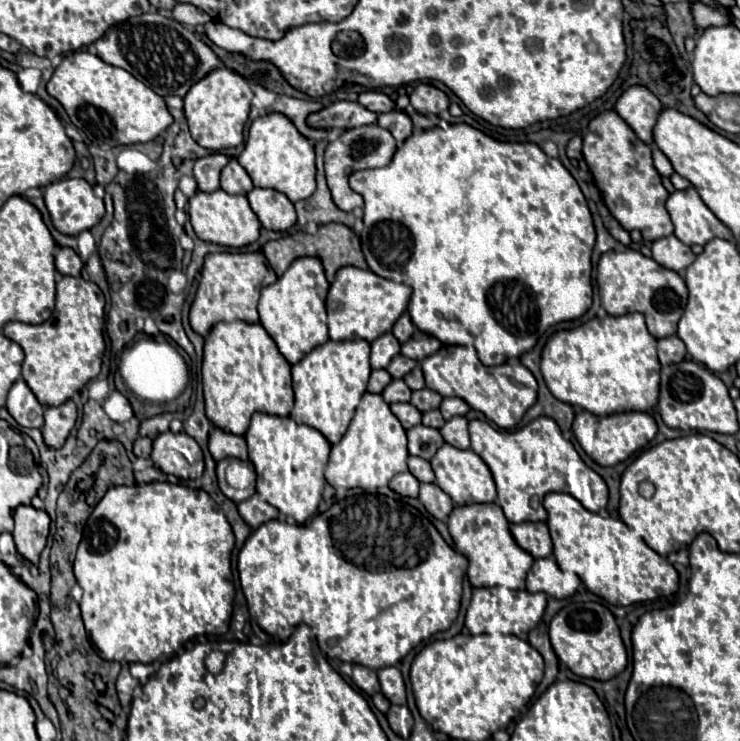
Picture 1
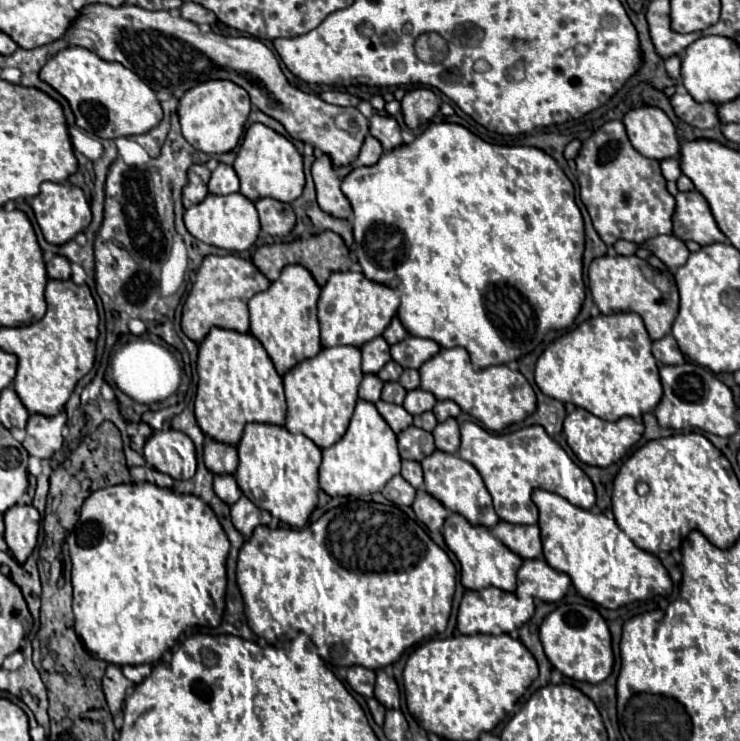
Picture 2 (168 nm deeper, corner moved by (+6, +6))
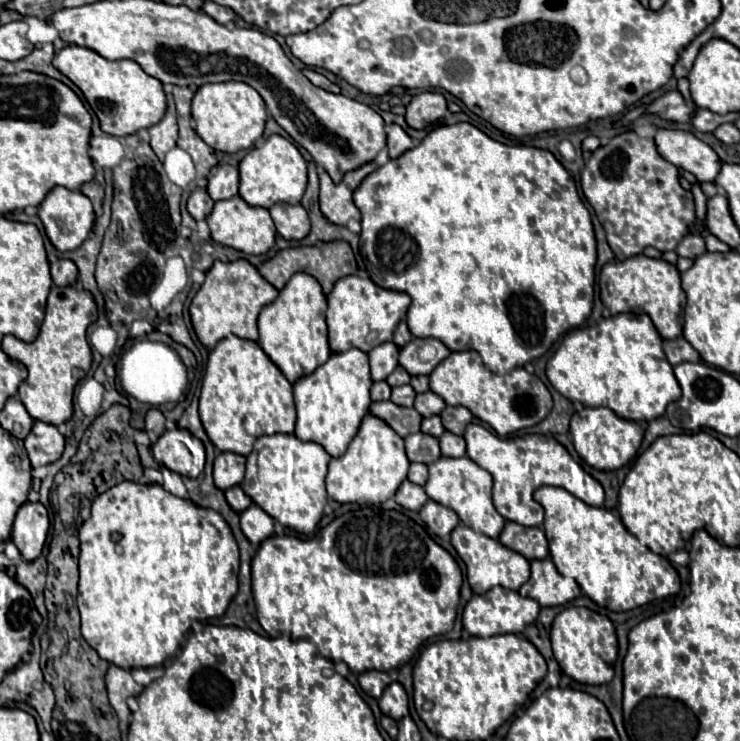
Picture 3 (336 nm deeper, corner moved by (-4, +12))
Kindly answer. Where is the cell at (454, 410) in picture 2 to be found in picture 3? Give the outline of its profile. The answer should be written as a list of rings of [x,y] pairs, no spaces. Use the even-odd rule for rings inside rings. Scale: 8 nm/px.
[[[446,406],[444,412],[440,414],[442,418],[442,424],[448,432],[456,434],[456,436],[462,436],[464,434],[464,428],[472,422],[472,412],[464,406]]]

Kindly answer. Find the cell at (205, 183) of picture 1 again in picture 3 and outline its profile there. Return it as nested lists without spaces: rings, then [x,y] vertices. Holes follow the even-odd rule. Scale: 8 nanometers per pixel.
[[[194,190],[188,198],[188,212],[190,216],[200,222],[200,220],[206,220],[210,216],[214,208],[214,200],[208,196],[206,190]]]

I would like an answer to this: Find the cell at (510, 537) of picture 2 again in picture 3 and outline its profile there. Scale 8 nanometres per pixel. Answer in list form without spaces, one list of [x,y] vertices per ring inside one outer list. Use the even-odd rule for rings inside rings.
[[[506,522],[500,534],[500,542],[506,548],[522,554],[526,560],[548,558],[548,542],[542,528],[524,528],[520,524]]]

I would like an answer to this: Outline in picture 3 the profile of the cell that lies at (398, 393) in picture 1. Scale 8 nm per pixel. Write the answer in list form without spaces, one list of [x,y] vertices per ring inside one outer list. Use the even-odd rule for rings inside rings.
[[[406,384],[406,386],[400,386],[400,388],[394,388],[392,390],[392,402],[394,404],[398,404],[398,406],[406,406],[406,408],[412,408],[412,404],[414,404],[414,398],[416,398],[416,392],[414,392],[414,388],[410,386],[410,384]]]

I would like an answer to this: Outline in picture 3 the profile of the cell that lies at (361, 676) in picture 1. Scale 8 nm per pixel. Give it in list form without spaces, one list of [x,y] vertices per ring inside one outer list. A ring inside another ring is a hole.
[[[370,670],[370,672],[364,672],[358,676],[358,684],[360,688],[372,696],[372,698],[380,698],[384,688],[388,684],[392,684],[392,678],[386,674],[386,672],[376,672],[376,670]]]

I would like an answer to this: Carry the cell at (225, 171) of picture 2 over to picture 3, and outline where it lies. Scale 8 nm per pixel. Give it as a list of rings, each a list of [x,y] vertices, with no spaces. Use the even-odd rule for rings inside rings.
[[[220,164],[216,174],[208,180],[208,194],[214,202],[218,200],[228,200],[232,196],[238,194],[238,184],[240,184],[240,176],[238,176],[238,168],[230,166],[230,164]]]

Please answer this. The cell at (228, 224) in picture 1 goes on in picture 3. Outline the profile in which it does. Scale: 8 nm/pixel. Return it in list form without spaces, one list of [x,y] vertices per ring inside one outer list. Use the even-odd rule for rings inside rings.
[[[234,196],[232,200],[216,202],[212,214],[208,216],[208,226],[210,226],[210,234],[214,242],[222,246],[230,246],[250,256],[266,254],[274,246],[274,240],[276,240],[276,228],[272,224],[270,212],[266,208],[248,206],[240,196]]]

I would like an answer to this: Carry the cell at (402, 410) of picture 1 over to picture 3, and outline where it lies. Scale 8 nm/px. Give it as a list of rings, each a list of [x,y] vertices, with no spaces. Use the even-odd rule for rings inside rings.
[[[390,400],[388,402],[372,402],[370,414],[384,420],[402,438],[420,432],[422,416],[414,408],[400,408],[396,404],[392,404]]]

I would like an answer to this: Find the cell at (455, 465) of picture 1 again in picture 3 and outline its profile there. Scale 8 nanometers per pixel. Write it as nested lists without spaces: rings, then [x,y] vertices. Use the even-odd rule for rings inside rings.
[[[468,456],[456,458],[456,460],[440,458],[440,460],[432,462],[428,466],[428,470],[430,470],[430,478],[428,478],[424,490],[430,500],[434,500],[446,508],[452,508],[458,514],[458,518],[462,520],[462,524],[466,524],[474,532],[490,536],[494,540],[500,536],[506,520],[496,512],[496,508],[492,504],[492,476],[488,476],[488,472],[484,472],[478,464],[468,460]]]

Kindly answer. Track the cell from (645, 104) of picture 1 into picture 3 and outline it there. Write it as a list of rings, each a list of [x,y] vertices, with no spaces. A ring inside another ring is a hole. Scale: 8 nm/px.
[[[660,130],[654,140],[668,162],[692,172],[698,182],[716,182],[722,162],[718,154],[694,134],[682,130]]]

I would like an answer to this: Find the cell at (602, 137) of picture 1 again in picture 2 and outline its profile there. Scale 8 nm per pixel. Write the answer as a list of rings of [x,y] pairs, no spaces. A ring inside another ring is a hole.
[[[610,120],[598,128],[576,156],[580,198],[592,218],[600,238],[612,248],[612,242],[624,238],[642,244],[656,234],[672,232],[674,196],[666,190],[666,180],[656,160],[642,156],[628,140],[620,120]]]

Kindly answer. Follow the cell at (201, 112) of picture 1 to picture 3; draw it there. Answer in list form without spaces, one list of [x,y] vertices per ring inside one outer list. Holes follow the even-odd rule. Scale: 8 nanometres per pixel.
[[[204,84],[192,100],[192,118],[198,136],[220,152],[248,150],[262,134],[268,120],[266,104],[248,84]]]

